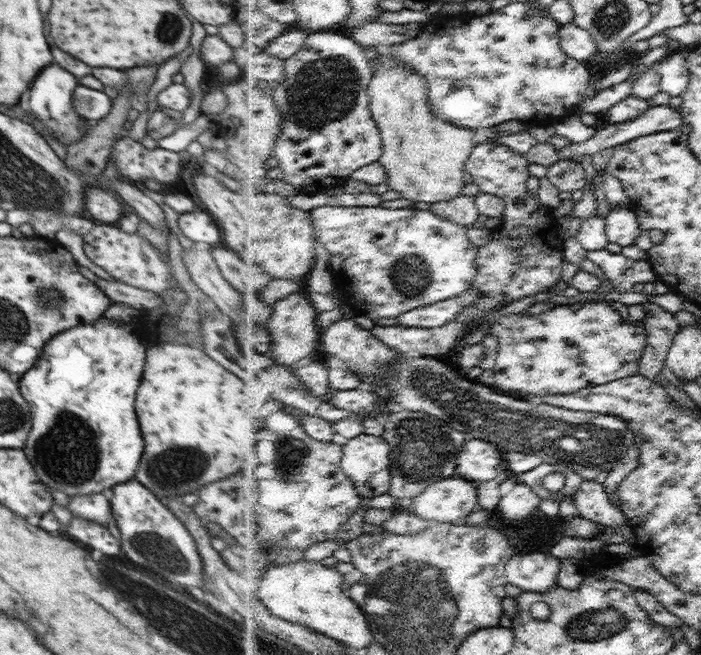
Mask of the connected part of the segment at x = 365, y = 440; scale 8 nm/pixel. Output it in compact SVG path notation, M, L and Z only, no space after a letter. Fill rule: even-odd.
M362 434L344 441L343 468L364 498L388 494L392 488L392 447L385 436Z

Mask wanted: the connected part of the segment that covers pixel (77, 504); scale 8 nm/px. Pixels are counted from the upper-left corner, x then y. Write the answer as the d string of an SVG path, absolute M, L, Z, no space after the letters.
M102 493L81 494L70 498L69 509L73 516L79 516L104 526L110 524L112 511L110 501Z

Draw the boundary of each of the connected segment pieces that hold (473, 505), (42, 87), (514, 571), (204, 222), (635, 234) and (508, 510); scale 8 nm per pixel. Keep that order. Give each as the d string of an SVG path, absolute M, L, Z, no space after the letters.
M458 474L433 484L424 494L414 498L410 509L431 522L461 522L481 504L479 482L468 480Z
M56 64L44 68L40 72L40 78L36 78L36 82L32 82L29 86L31 92L30 98L28 98L29 112L55 136L56 140L59 140L65 146L80 141L85 134L83 129L84 118L73 107L72 94L74 94L76 86L78 86L76 78Z
M550 554L536 556L514 555L508 562L507 575L511 584L525 591L550 592L559 585L558 579L563 567L563 559Z
M207 212L180 213L178 224L186 238L204 247L221 245L221 230Z
M614 207L607 215L607 233L611 242L616 242L622 247L636 244L636 240L646 233L641 227L637 212L628 207Z
M520 481L515 487L503 496L499 508L504 510L504 516L510 520L526 520L534 510L540 510L541 496L527 484Z

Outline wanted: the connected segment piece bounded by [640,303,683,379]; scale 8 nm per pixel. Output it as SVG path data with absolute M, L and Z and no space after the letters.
M647 304L646 312L645 326L649 332L649 342L641 362L640 373L653 379L664 370L664 366L668 365L671 348L683 325L674 313L668 312L660 304Z

